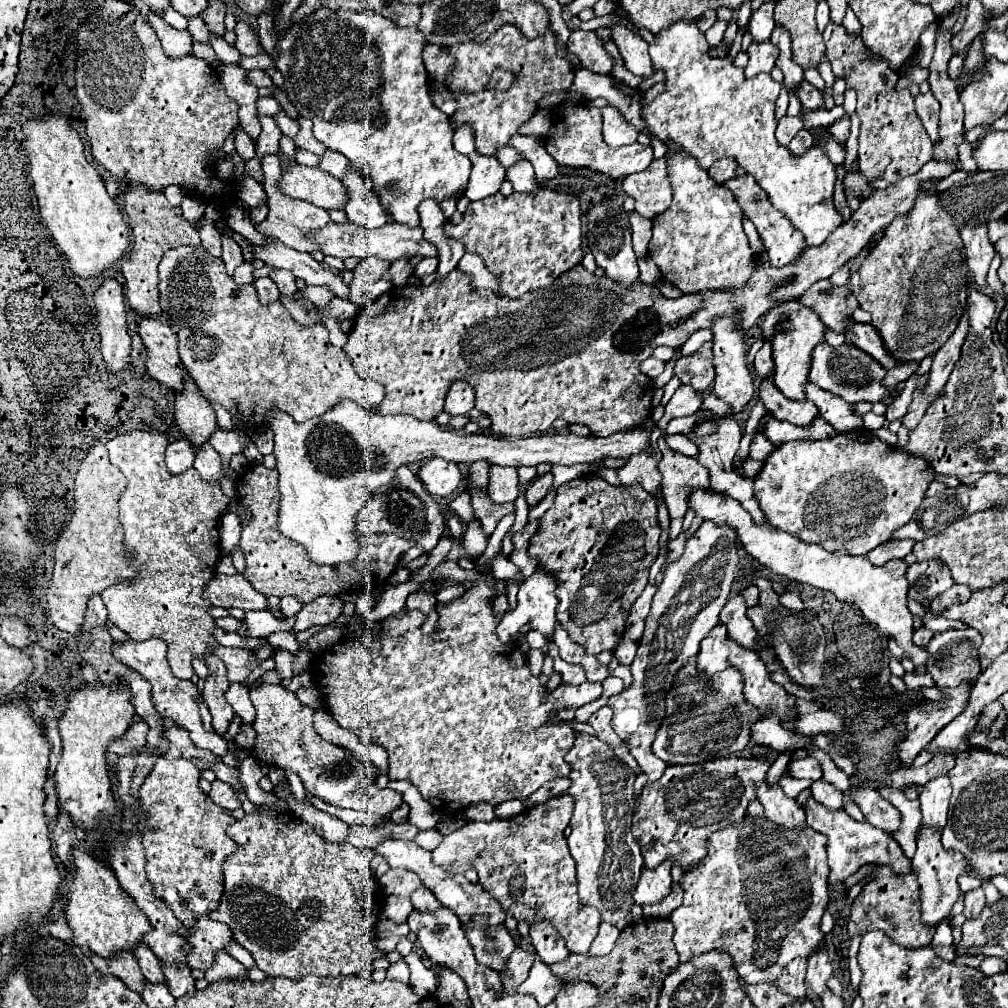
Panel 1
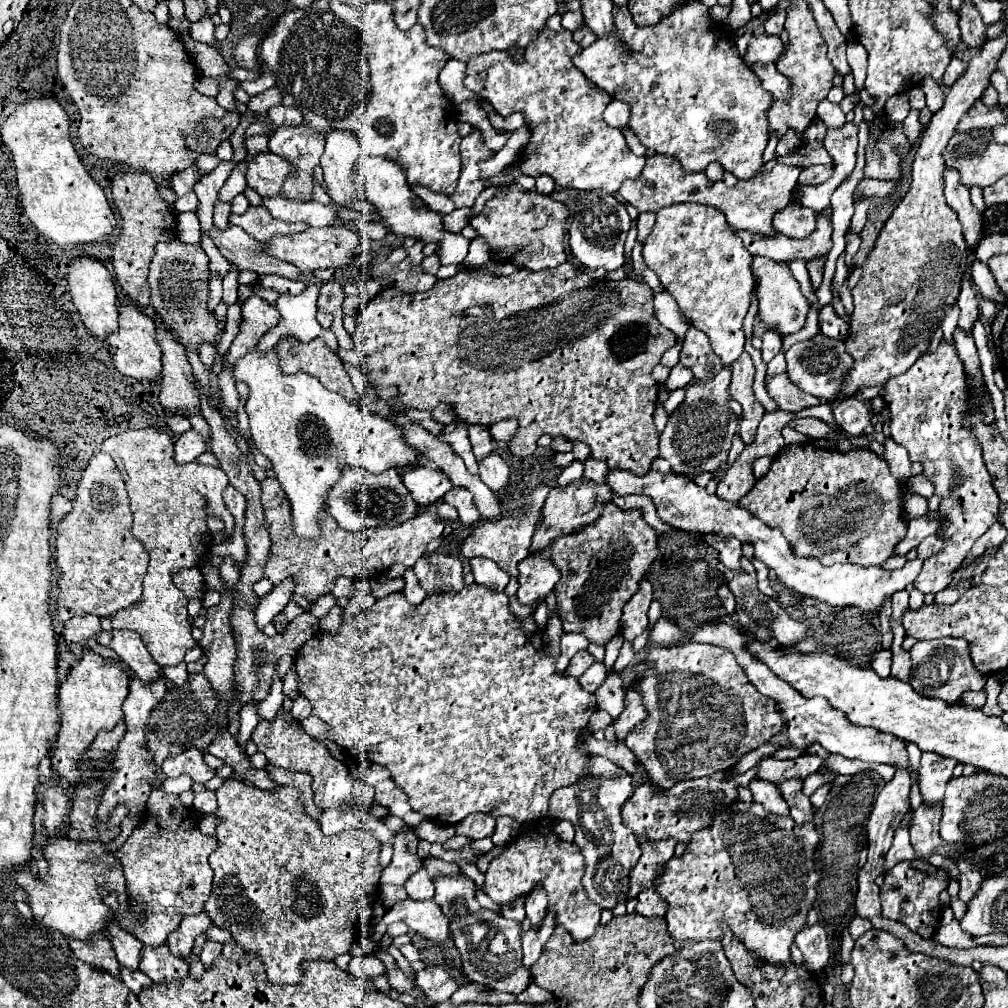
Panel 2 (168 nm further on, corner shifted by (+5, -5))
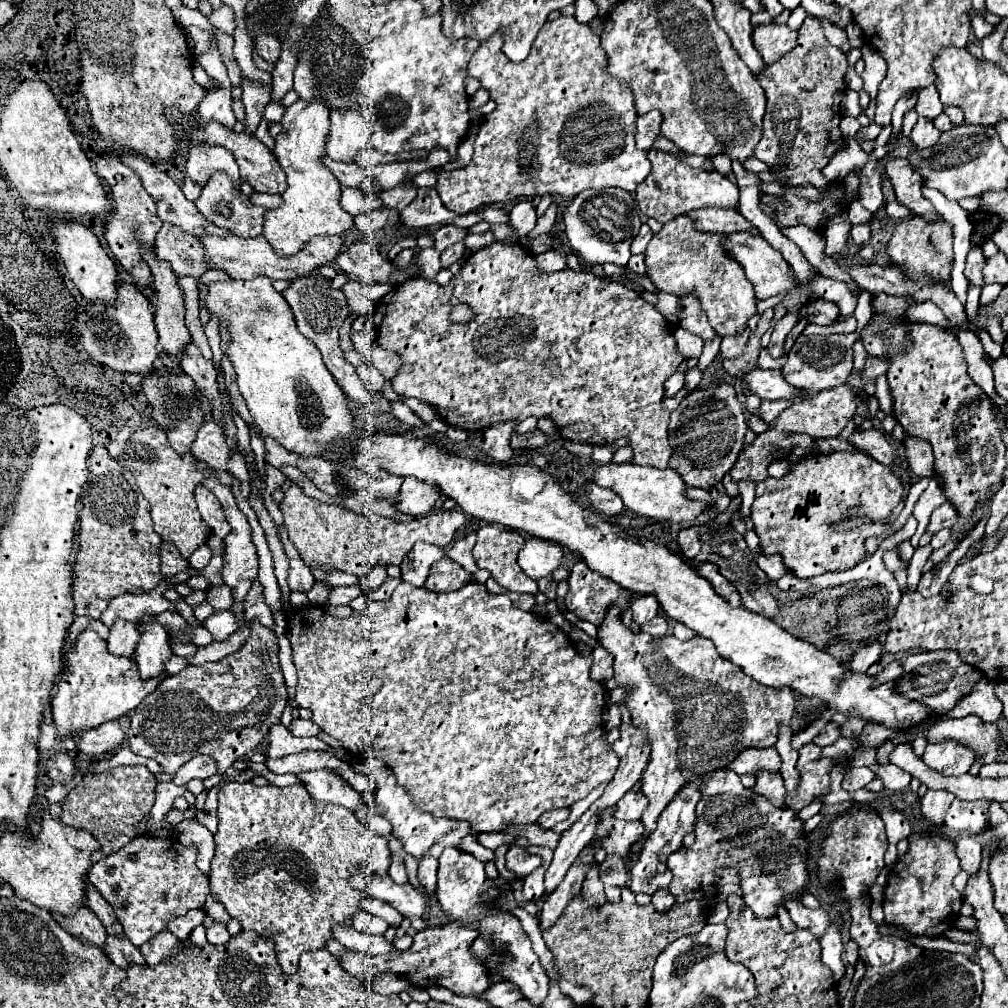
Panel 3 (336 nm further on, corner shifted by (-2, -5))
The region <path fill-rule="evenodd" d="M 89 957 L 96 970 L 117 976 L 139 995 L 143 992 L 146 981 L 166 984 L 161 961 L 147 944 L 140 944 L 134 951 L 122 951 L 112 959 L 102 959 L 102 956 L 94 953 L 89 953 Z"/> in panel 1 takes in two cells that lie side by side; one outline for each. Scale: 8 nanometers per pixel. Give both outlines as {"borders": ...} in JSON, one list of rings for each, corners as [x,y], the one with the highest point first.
{"borders":[[[[140,944],[132,953],[137,959],[137,964],[139,964],[145,981],[149,981],[152,984],[166,984],[161,961],[147,944]]],[[[122,951],[112,959],[102,959],[102,956],[94,955],[94,953],[89,953],[89,957],[96,970],[117,976],[130,990],[141,995],[146,981],[132,951]]]]}

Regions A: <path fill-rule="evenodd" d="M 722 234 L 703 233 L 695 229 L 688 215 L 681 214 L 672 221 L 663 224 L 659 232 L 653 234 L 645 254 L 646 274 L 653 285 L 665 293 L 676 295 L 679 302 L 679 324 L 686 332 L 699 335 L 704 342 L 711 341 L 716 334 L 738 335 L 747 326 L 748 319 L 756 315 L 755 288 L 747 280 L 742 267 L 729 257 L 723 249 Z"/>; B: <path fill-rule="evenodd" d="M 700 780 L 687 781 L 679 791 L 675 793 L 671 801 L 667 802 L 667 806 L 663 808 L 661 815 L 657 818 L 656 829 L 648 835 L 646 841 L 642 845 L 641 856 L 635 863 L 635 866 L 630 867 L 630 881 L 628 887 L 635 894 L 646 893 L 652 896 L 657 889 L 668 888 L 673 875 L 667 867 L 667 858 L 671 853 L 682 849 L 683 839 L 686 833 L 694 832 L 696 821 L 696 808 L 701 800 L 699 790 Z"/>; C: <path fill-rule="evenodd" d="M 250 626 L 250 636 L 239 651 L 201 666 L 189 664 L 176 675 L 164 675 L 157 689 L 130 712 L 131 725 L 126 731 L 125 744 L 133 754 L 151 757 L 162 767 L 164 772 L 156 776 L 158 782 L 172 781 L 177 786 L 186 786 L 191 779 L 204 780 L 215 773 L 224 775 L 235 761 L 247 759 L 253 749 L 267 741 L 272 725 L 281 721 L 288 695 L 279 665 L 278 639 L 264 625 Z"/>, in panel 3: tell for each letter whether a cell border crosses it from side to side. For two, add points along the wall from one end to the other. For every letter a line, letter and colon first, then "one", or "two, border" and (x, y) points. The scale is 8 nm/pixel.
A: two, border (675, 294), (682, 291), (693, 291), (698, 297), (708, 323), (716, 333)
B: one
C: two, border (217, 772), (216, 763), (210, 756), (196, 754), (174, 773), (172, 780)

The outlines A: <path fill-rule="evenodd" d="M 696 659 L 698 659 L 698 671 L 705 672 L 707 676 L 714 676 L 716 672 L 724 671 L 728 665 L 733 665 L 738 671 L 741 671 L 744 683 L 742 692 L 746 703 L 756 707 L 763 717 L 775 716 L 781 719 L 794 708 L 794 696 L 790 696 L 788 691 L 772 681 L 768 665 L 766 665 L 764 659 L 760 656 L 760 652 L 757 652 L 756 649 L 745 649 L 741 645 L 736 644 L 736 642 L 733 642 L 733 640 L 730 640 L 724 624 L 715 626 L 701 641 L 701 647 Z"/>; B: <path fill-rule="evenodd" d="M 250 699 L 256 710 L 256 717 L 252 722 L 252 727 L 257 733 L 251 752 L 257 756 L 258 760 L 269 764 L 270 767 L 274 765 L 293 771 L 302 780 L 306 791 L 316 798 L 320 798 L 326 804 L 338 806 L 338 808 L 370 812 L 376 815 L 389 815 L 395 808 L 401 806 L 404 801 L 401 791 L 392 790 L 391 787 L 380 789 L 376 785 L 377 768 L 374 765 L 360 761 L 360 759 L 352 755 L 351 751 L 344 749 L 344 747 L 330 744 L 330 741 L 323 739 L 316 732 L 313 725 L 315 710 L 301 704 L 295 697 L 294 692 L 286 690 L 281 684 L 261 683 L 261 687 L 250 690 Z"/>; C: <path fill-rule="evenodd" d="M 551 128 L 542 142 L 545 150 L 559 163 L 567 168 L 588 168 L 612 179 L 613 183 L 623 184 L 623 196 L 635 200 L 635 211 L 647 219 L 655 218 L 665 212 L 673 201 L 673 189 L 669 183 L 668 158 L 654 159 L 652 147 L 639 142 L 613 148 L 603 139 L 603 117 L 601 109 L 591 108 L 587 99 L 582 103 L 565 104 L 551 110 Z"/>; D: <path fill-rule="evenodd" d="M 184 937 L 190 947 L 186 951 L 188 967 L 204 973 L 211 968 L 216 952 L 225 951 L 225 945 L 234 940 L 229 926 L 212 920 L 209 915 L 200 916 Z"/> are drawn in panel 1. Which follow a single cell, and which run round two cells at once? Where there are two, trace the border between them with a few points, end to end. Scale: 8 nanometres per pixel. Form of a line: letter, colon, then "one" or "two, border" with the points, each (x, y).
A: one
B: one
C: two, border (654, 159), (642, 170), (626, 175), (620, 182)
D: one

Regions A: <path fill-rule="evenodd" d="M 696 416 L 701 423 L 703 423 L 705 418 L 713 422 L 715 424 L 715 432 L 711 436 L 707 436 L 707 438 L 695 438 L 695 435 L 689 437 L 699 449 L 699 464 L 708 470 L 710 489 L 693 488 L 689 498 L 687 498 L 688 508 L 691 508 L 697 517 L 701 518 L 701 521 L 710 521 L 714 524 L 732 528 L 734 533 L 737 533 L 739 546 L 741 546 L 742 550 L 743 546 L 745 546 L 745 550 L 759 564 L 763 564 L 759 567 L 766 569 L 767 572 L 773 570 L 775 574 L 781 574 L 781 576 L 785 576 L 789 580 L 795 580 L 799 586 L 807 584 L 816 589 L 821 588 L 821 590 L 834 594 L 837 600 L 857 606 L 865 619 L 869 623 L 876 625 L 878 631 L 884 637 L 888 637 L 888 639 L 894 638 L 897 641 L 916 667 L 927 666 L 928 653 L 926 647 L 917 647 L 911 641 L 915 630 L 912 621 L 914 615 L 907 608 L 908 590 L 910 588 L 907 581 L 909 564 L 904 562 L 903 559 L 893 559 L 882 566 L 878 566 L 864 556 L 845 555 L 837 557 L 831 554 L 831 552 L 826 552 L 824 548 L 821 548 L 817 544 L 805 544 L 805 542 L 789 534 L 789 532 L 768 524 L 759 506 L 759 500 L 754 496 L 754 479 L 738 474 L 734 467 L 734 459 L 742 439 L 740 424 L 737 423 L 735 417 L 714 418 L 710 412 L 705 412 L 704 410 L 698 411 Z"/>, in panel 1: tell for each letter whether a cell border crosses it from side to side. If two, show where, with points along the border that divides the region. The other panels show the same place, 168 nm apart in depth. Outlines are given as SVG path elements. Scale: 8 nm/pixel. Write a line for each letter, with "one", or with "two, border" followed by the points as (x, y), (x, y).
A: two, border (709, 490), (735, 499), (759, 525), (767, 523)

